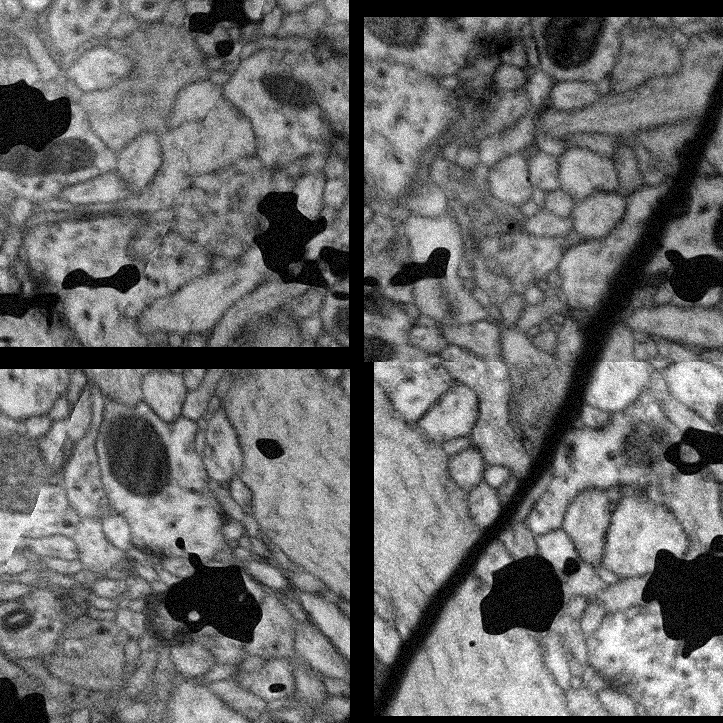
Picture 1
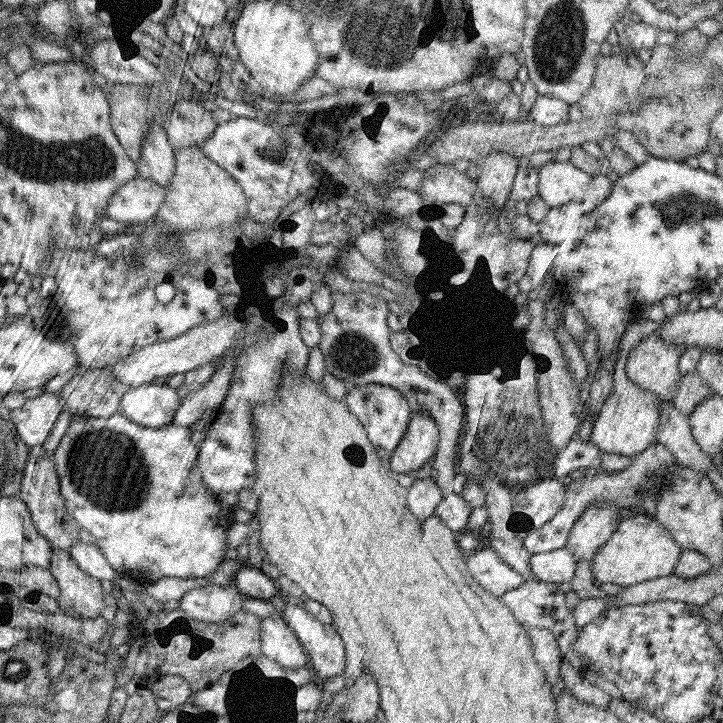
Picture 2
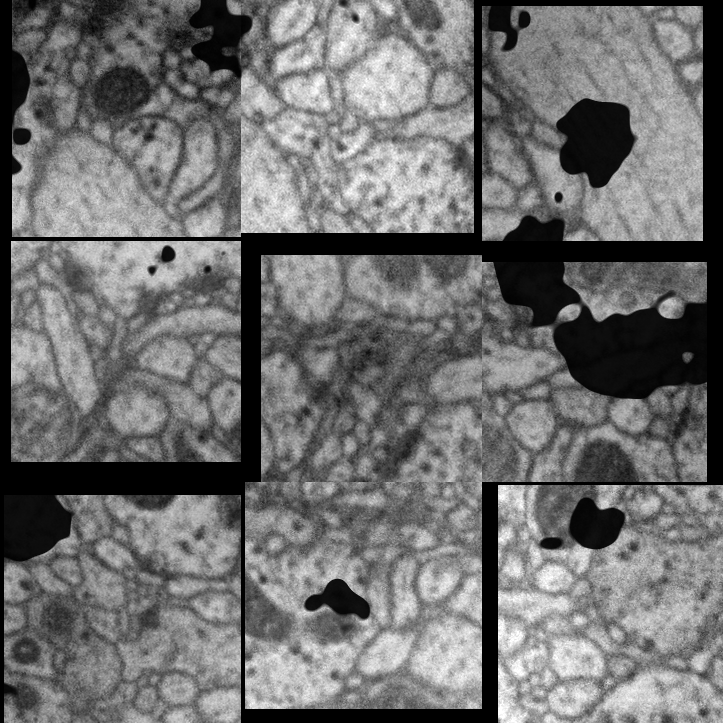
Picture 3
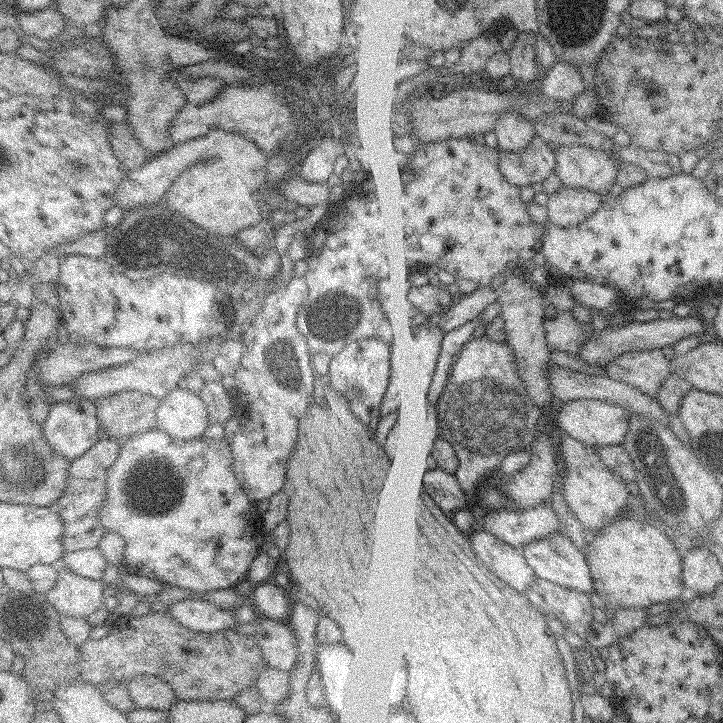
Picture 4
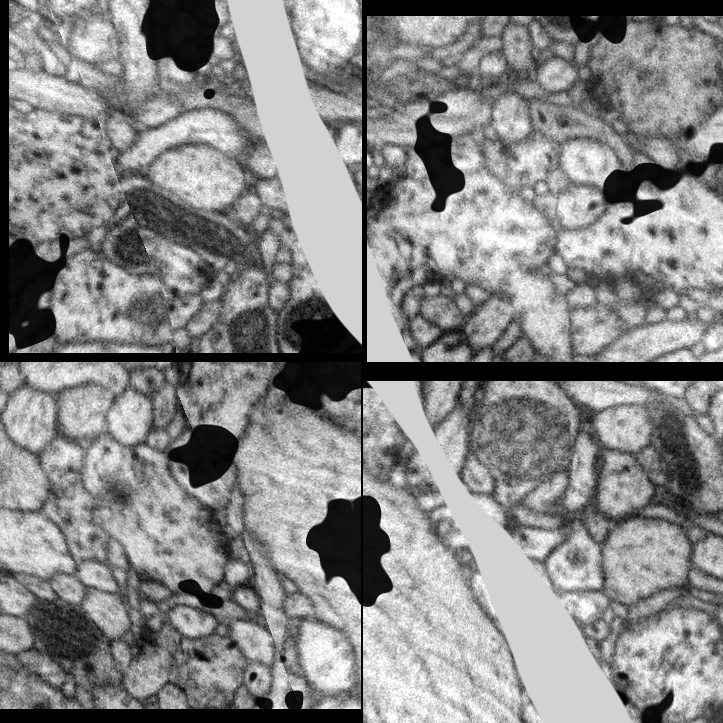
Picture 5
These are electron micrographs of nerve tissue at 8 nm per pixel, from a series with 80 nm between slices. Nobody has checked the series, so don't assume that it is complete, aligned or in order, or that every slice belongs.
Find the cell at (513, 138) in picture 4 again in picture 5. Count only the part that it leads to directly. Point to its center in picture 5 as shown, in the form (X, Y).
(510, 115)

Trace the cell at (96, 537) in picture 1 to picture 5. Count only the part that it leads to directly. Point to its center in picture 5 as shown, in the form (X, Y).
(108, 613)

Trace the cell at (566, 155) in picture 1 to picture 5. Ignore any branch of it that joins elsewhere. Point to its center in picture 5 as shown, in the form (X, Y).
(585, 162)

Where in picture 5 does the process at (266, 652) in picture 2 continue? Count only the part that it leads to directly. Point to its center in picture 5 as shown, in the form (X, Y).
(256, 643)

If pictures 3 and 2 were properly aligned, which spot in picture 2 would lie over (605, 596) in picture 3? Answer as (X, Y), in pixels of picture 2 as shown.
(596, 127)

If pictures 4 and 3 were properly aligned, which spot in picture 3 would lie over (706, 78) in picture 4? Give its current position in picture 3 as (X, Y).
(697, 575)

